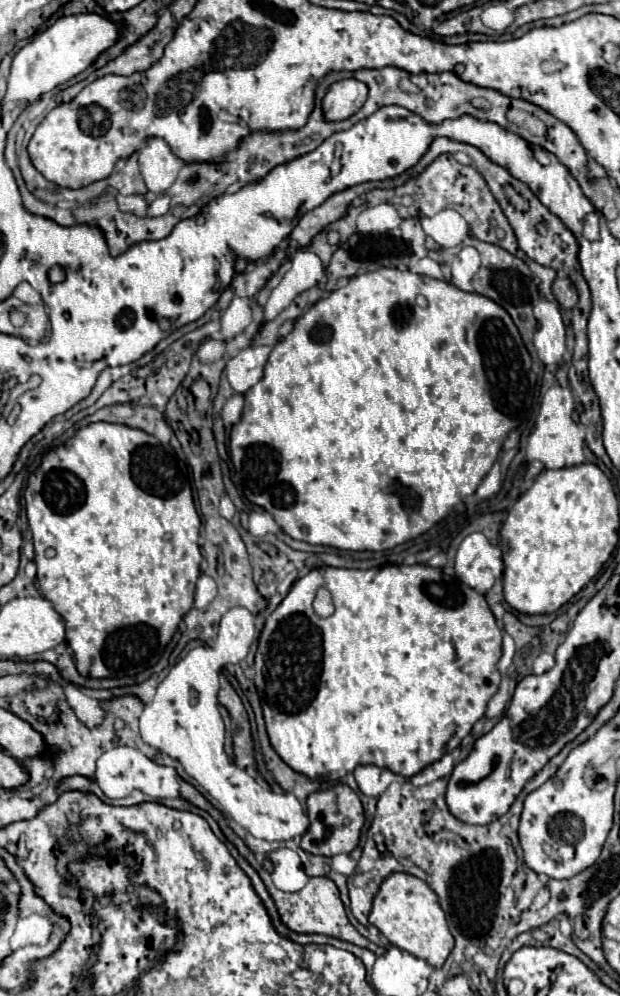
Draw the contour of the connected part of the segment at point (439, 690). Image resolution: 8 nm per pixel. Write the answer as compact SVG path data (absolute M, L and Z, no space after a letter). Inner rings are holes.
M389 564L369 570L323 566L323 568L313 568L307 576L297 580L291 586L289 594L283 598L283 602L267 616L259 636L259 648L255 652L253 668L255 668L255 686L259 690L271 746L295 772L301 772L311 780L315 778L337 780L353 772L355 766L359 764L375 764L381 768L389 768L399 776L411 778L413 774L421 772L427 764L455 750L461 744L461 740L471 732L473 724L485 714L487 702L497 692L501 682L501 674L497 670L499 658L501 658L501 630L497 626L493 612L489 610L489 604L485 602L485 596L473 592L473 588L461 584L461 580L457 580L455 576L447 576L439 568L431 568L425 564L413 564L413 566ZM321 586L325 586L333 594L335 612L329 618L319 618L313 610L313 598L317 588Z

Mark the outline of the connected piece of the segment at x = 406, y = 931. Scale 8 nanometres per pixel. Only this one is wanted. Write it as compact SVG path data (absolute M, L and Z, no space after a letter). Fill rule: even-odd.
M393 872L389 874L381 886L379 892L373 898L373 908L369 912L369 922L379 928L379 932L399 948L405 948L407 952L413 952L413 956L429 962L435 968L441 968L441 964L447 960L449 952L453 950L453 936L449 932L445 914L437 902L435 892L417 876L405 874L405 872Z

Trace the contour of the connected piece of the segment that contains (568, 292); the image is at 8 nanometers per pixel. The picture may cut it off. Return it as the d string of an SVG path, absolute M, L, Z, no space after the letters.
M555 278L551 290L553 290L553 296L555 296L555 300L559 302L561 308L573 310L577 306L579 296L577 296L577 290L575 290L575 286L569 278Z

